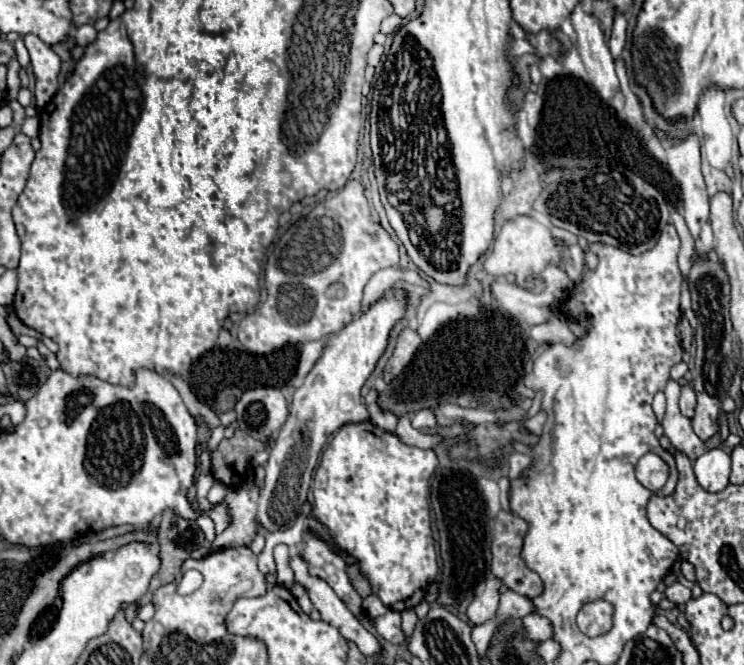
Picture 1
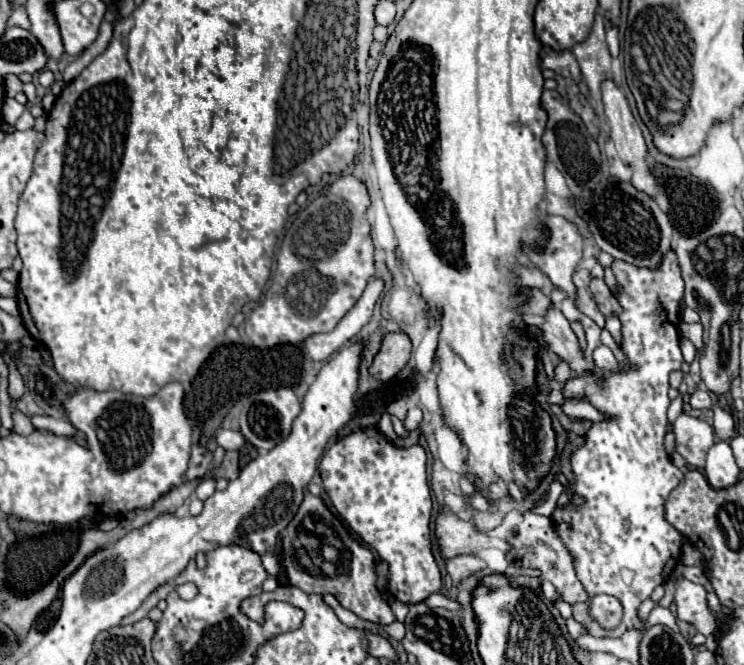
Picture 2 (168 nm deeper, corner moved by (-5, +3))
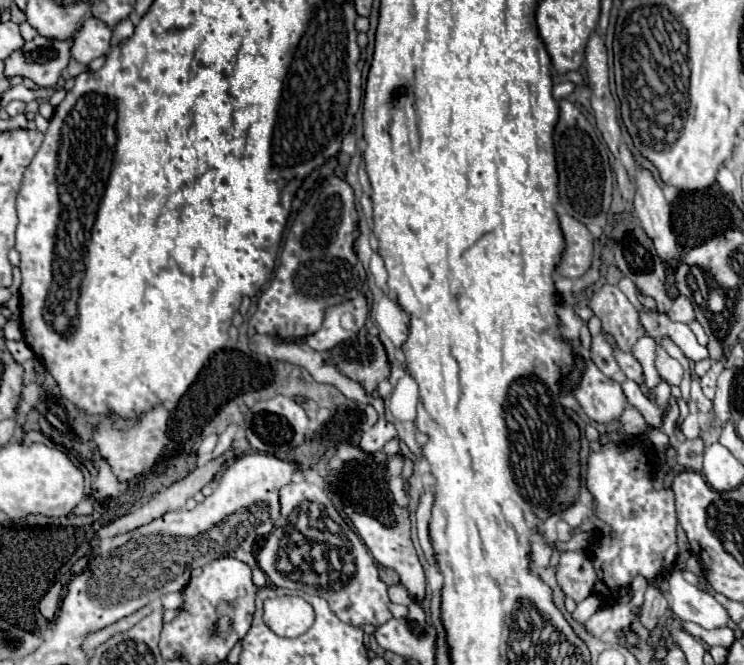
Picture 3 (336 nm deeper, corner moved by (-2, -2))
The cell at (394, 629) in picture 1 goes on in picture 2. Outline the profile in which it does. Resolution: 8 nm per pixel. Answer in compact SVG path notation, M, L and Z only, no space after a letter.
M306 492L296 518L292 518L288 530L284 530L282 534L282 556L290 584L300 588L302 592L330 592L346 610L368 622L386 626L396 620L390 606L380 598L372 552L348 534L344 524L324 506L318 496Z

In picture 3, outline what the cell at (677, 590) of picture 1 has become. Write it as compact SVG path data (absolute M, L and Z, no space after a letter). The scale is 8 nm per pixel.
M677 565L667 571L665 579L669 583L671 609L675 617L679 617L681 621L699 623L705 629L717 629L727 625L727 609L701 587L689 585Z

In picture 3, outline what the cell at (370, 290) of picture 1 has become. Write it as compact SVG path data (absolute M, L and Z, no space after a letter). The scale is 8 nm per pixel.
M357 295L351 301L333 305L325 311L321 329L317 333L309 335L305 341L315 351L329 351L337 343L357 335L359 329L365 325L367 313L369 313L367 299L363 295Z

